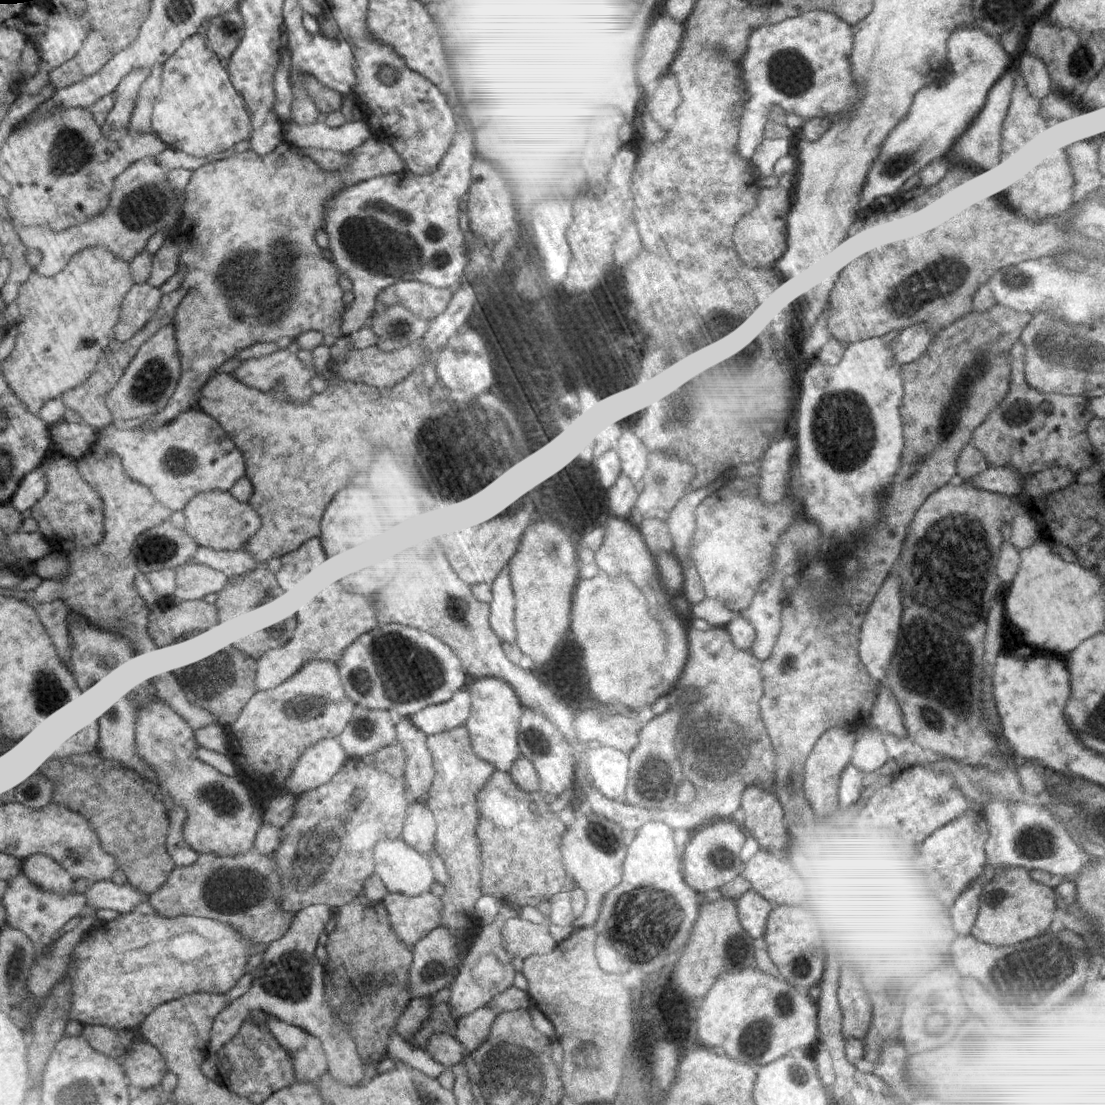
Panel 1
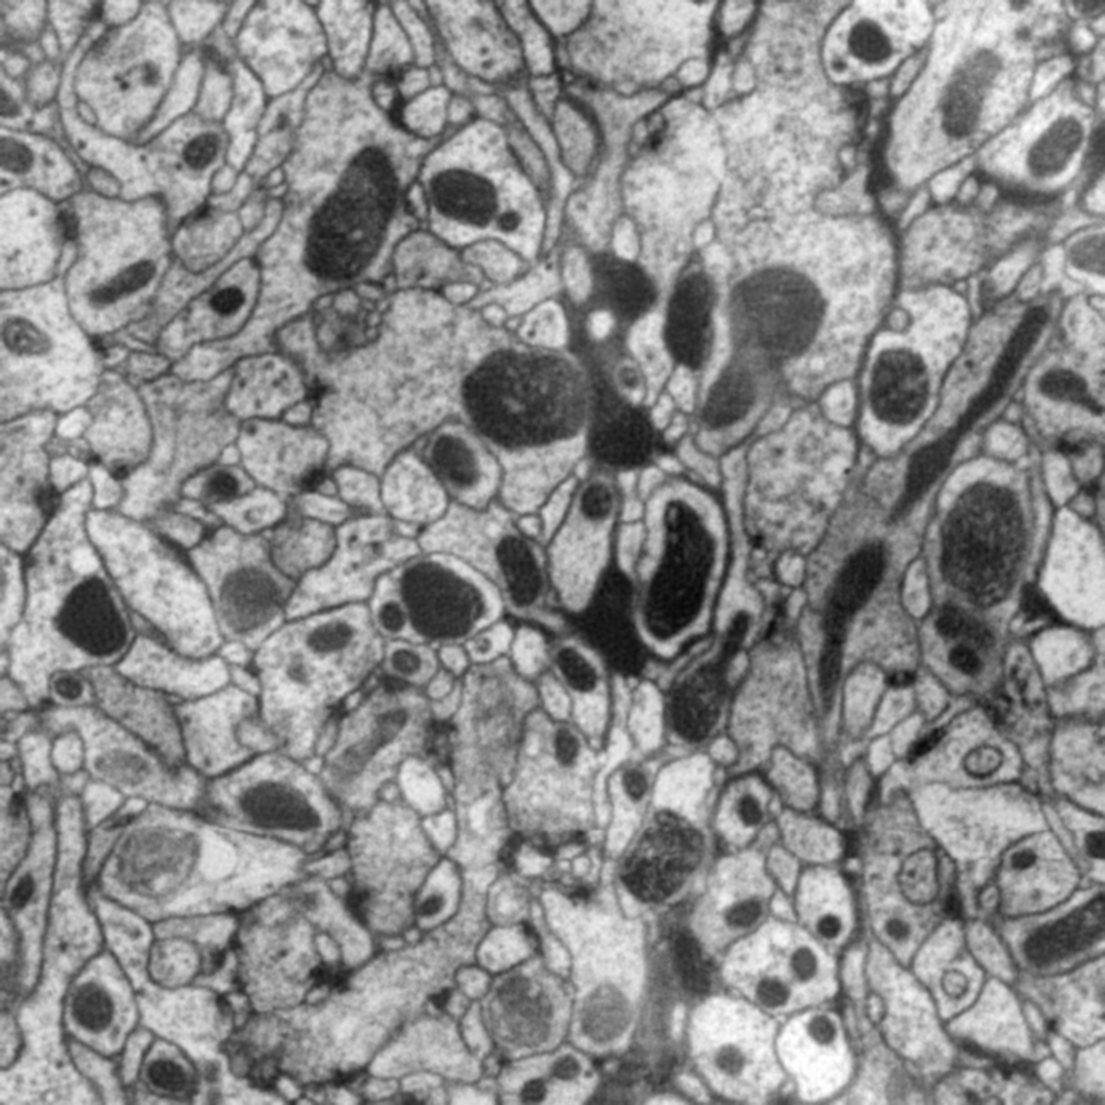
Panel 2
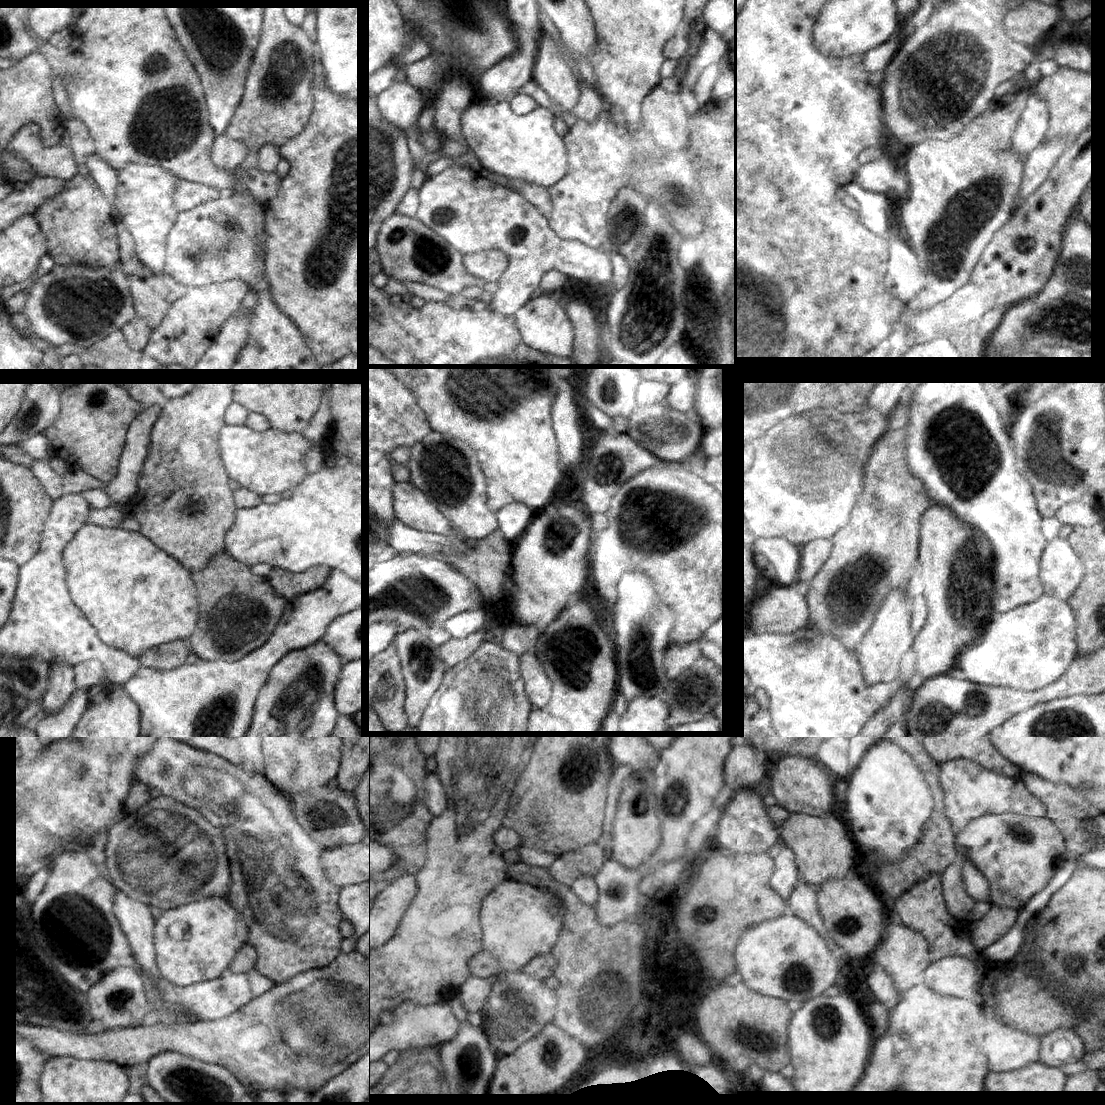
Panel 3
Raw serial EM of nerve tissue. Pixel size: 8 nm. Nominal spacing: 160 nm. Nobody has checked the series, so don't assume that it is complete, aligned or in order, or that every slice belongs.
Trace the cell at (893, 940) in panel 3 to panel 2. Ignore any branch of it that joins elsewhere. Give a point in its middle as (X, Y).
(911, 1027)

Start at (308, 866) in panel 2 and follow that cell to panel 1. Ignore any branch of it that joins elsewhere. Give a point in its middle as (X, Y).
(182, 1029)

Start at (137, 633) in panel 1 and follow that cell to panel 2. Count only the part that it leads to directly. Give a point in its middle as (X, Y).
(191, 427)

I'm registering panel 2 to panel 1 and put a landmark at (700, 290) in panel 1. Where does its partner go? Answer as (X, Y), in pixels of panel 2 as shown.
(772, 254)

